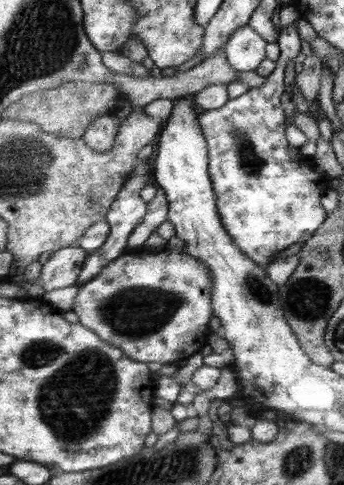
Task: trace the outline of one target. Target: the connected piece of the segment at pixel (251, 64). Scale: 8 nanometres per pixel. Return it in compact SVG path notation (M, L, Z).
M246 24L231 35L231 40L227 42L223 51L235 70L247 72L255 71L266 58L266 46L267 42Z

